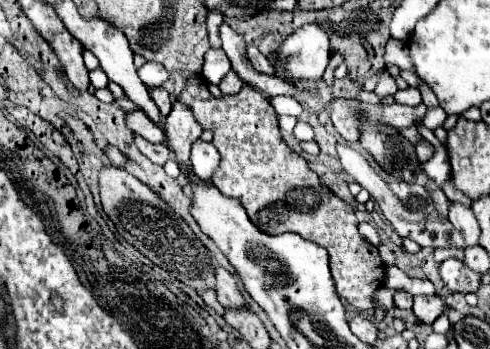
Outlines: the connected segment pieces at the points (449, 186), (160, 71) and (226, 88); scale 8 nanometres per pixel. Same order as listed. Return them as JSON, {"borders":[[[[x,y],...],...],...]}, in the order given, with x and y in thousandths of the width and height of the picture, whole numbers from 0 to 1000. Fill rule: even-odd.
{"borders":[[[[914,510],[910,521],[906,521],[902,544],[916,573],[924,579],[939,579],[949,590],[961,593],[963,573],[947,559],[937,542],[933,542],[933,536],[927,530],[918,510]]],[[[298,178],[286,201],[282,201],[282,212],[286,212],[286,229],[298,241],[298,246],[331,246],[339,229],[343,229],[343,206],[339,206],[339,195],[331,195],[331,183],[322,183],[322,178]]],[[[469,201],[449,235],[449,258],[457,275],[478,275],[490,264],[490,252],[494,252],[494,229],[486,223],[486,212],[478,201]]]]}

